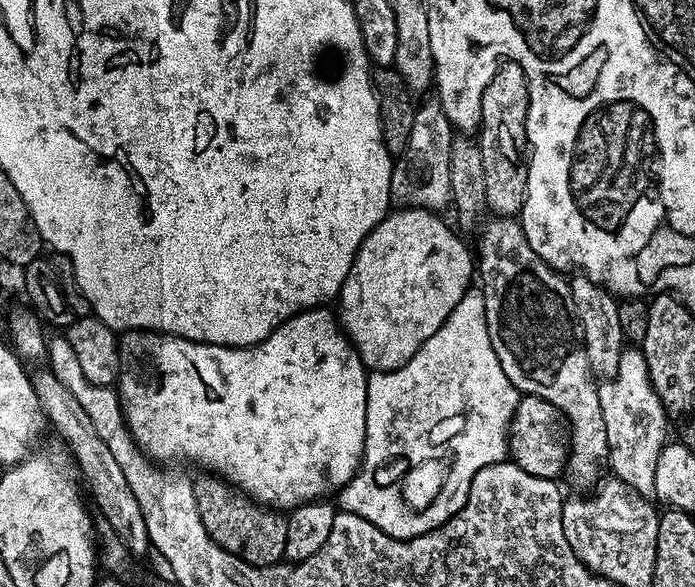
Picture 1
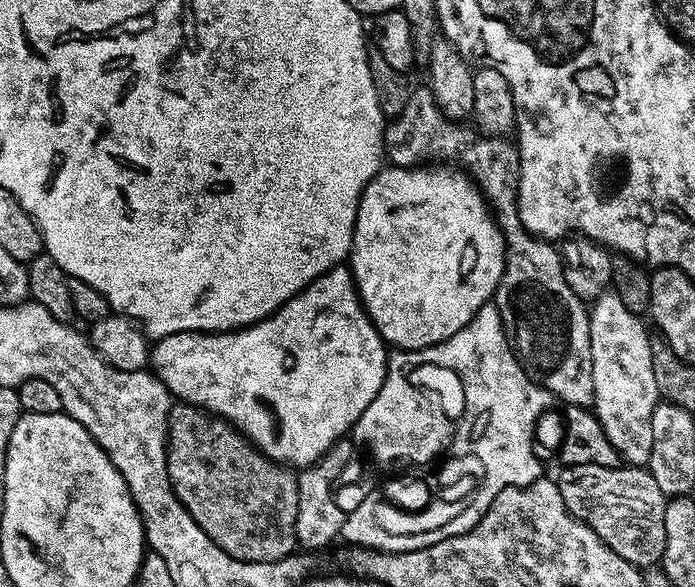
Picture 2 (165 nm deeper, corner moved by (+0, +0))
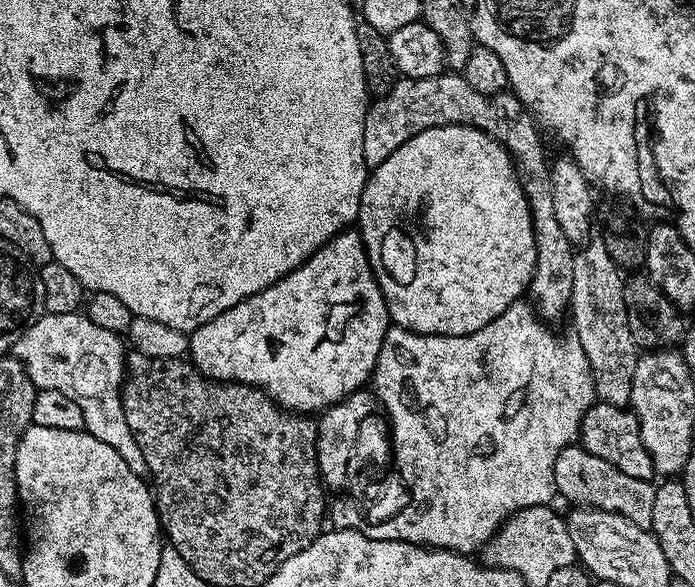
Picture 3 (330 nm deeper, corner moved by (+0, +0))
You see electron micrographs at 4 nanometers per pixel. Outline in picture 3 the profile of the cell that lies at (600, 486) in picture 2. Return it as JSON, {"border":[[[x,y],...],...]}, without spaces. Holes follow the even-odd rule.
{"border":[[[579,446],[564,448],[554,462],[554,478],[552,479],[555,491],[560,492],[576,506],[591,506],[601,508],[607,512],[622,514],[622,518],[630,518],[638,526],[646,529],[652,527],[654,514],[654,494],[656,484],[652,480],[630,478],[630,474],[622,474],[610,462],[602,462],[594,454]]]}

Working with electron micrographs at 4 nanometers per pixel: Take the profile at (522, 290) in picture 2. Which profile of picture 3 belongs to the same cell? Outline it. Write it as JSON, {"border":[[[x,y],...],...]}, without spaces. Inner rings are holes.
{"border":[[[445,70],[434,78],[397,79],[387,96],[375,97],[369,103],[368,113],[364,116],[362,150],[366,166],[369,170],[376,168],[386,158],[390,158],[390,154],[398,150],[400,144],[414,138],[414,134],[443,124],[474,126],[488,136],[493,136],[512,156],[516,177],[520,179],[532,215],[536,239],[536,265],[530,285],[530,303],[536,315],[545,322],[560,320],[563,316],[565,319],[574,290],[574,246],[570,238],[566,238],[558,222],[558,213],[554,211],[550,156],[544,153],[544,140],[540,137],[542,129],[515,92],[505,90],[493,96],[478,94],[478,90],[466,82],[463,74],[452,70]]]}

